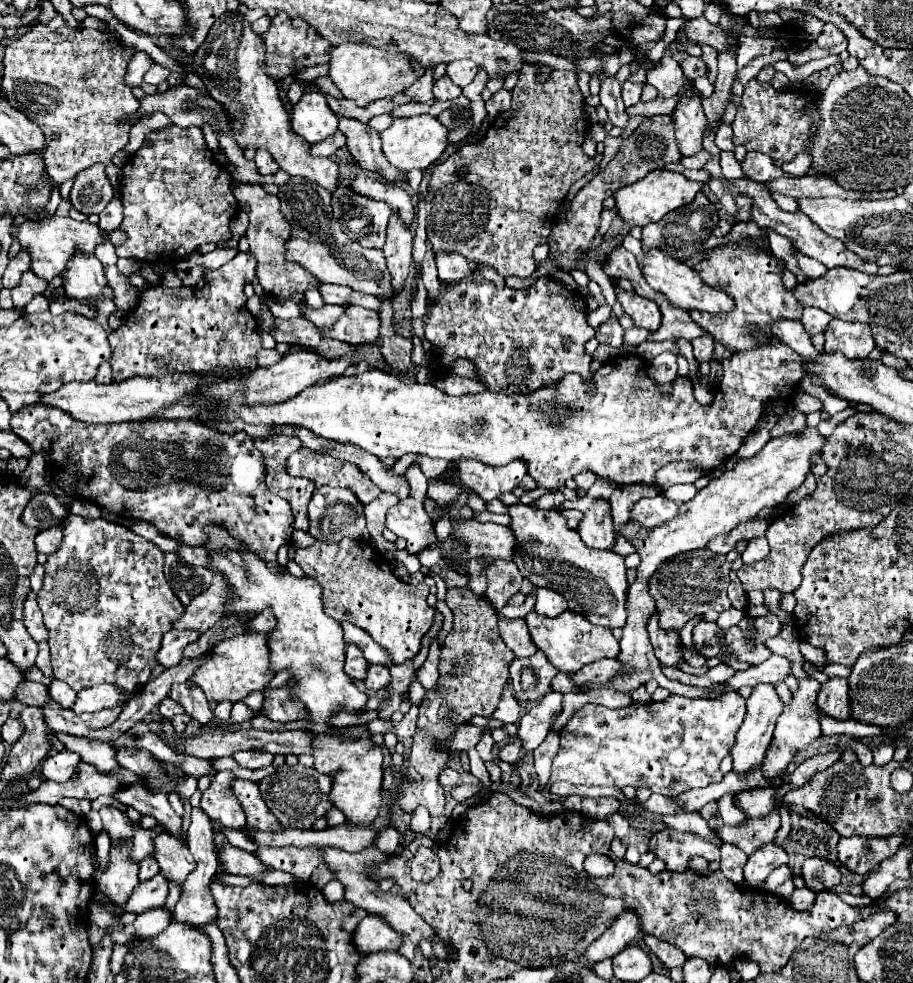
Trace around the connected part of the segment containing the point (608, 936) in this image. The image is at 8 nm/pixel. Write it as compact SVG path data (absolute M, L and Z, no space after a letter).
M625 909L621 917L613 921L613 925L585 951L585 959L589 963L603 961L605 957L615 957L627 943L641 935L641 921L633 909Z

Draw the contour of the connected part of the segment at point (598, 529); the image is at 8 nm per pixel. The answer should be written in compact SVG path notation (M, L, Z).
M607 499L595 501L593 507L585 513L585 519L579 525L579 535L587 547L611 549L615 533Z

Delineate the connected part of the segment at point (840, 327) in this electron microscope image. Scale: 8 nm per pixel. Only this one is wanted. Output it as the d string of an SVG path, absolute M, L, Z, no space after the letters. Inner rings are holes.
M831 321L825 329L825 351L841 351L851 359L867 357L875 347L869 325L851 321Z

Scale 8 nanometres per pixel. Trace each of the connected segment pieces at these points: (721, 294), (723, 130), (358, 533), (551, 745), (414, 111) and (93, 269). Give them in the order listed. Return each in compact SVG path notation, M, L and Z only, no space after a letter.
M653 251L653 253L649 253L649 255L643 259L643 275L645 275L647 283L649 283L655 291L667 295L667 299L669 299L673 305L677 305L679 309L685 309L685 311L697 309L697 311L713 313L713 315L719 315L719 313L727 315L727 313L733 311L733 299L727 297L725 291L713 289L713 287L705 285L705 283L701 281L701 277L697 277L697 273L695 273L693 267L689 267L689 265L685 265L685 263L673 259L673 257L665 257L661 251Z
M723 123L723 125L719 127L717 137L715 137L719 149L725 149L725 151L733 151L733 149L735 149L735 145L733 145L733 141L731 141L731 131L733 131L733 129L731 129L731 123Z
M321 487L313 491L313 497L309 501L309 533L317 541L329 541L337 543L343 537L349 539L369 539L369 531L365 527L365 513L361 501L357 501L357 495L351 489L333 489L333 487Z
M547 735L543 743L534 751L534 767L540 781L539 793L547 789L551 774L552 760L560 748L560 738L557 735Z
M433 97L427 103L411 102L405 105L401 105L399 107L395 107L390 115L393 118L409 118L417 115L428 114L430 107L435 101L437 101L437 99Z
M77 253L73 261L69 261L69 267L63 277L65 297L75 299L79 303L83 303L85 299L91 299L93 303L101 301L103 289L109 287L105 267L95 255L83 257L81 253Z

